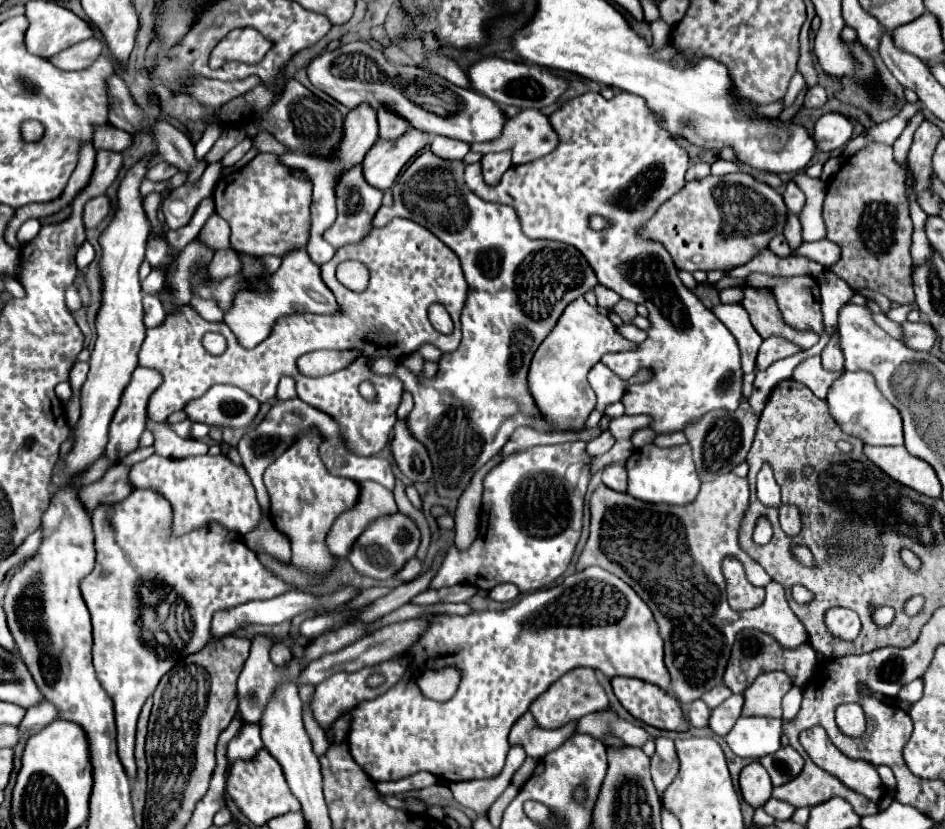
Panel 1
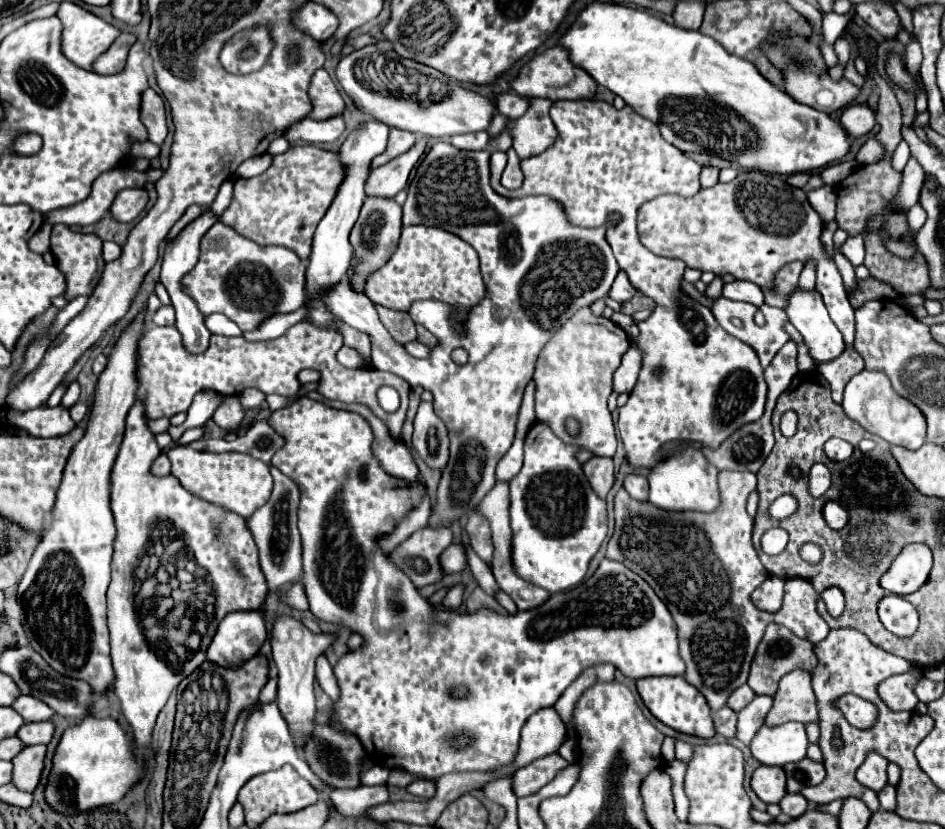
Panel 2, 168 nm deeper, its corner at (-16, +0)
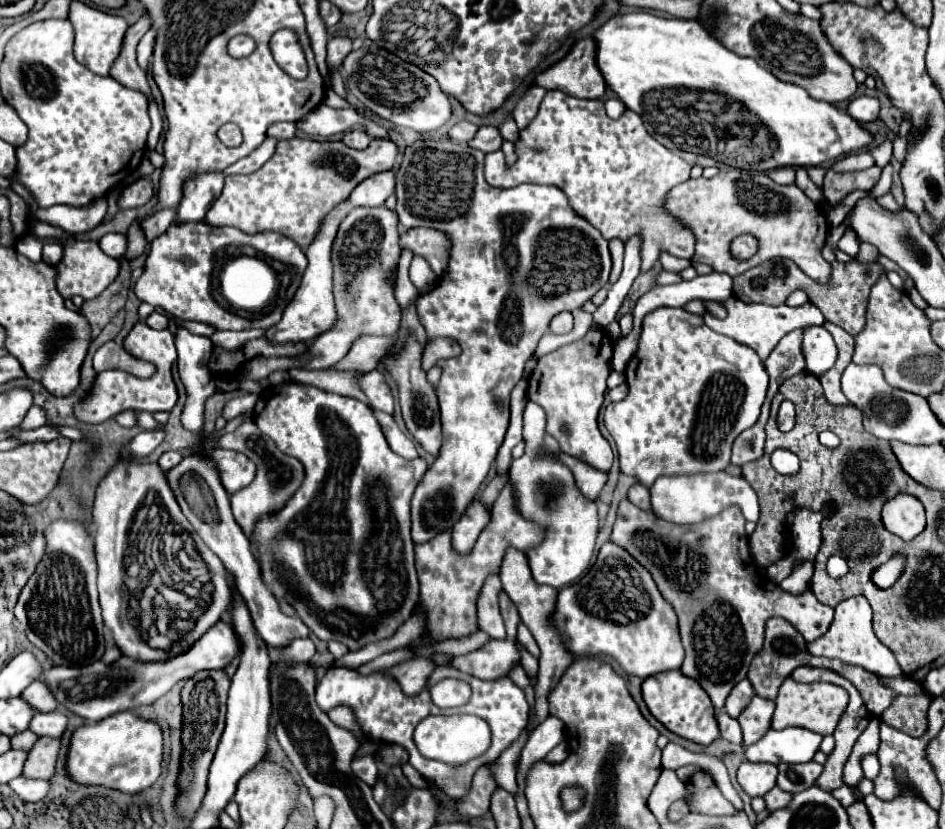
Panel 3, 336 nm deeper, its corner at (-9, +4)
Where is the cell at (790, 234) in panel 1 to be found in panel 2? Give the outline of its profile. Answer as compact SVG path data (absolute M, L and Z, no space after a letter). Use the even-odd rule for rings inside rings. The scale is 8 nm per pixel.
M808 259L804 263L804 271L800 275L798 287L800 289L814 289L814 285L816 285L816 263L812 259Z

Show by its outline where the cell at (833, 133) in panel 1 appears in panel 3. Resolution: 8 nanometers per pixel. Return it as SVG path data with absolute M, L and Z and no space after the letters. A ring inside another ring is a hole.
M861 95L857 99L853 99L847 107L851 117L857 117L857 121L861 123L869 123L875 121L879 117L879 99L877 97L869 97L869 95Z

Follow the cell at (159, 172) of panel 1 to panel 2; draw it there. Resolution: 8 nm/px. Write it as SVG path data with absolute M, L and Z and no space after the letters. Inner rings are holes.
M128 165L124 167L114 167L106 173L102 173L94 185L90 195L72 205L72 207L64 207L64 209L56 209L52 213L46 215L46 221L56 225L56 223L64 223L64 225L92 225L98 219L104 217L104 213L110 209L114 197L118 195L118 191L128 188L144 188L148 183L156 183L164 174L161 169L152 169L145 172L134 171L128 169Z

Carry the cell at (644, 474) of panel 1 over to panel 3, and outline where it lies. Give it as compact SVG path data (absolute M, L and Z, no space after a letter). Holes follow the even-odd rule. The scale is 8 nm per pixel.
M705 473L705 475L689 475L689 477L659 477L651 487L651 505L653 513L675 525L693 525L715 517L721 509L729 505L741 505L741 511L747 521L757 523L760 517L759 501L753 493L751 485L745 483L743 477L721 473Z

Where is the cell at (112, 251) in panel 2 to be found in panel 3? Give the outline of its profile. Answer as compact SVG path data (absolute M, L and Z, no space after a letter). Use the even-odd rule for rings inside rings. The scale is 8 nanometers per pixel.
M107 233L107 235L99 241L99 247L101 247L109 257L121 259L121 257L125 257L125 251L127 251L127 235Z

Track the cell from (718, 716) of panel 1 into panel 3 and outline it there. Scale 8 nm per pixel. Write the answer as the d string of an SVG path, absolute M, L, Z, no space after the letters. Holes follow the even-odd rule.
M753 697L753 701L747 705L745 713L741 713L741 717L737 719L741 729L743 729L743 743L753 745L757 743L769 729L771 729L771 717L775 711L775 703L769 699L761 699L761 697Z

